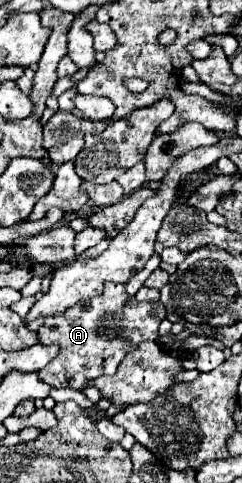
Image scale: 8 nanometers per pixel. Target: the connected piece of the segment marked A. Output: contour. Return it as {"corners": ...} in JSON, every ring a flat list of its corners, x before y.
{"corners":[[106,283,104,293,86,299,62,315,48,317,38,331,38,343,58,345,60,353,38,371,38,379,50,387,86,389,90,381,112,375,122,359,134,351,142,341,158,339,158,325,166,317,166,311,158,303,140,303,130,297,120,283]]}

